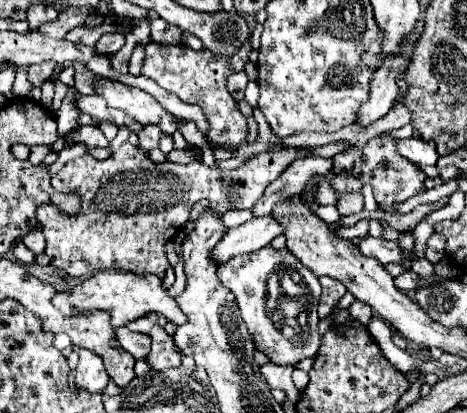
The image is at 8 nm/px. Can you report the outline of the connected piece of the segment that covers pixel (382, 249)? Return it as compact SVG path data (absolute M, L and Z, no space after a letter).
M367 238L359 244L361 254L377 258L381 264L401 264L403 262L403 248L399 246L399 242L391 242L391 240L377 240L377 238Z

